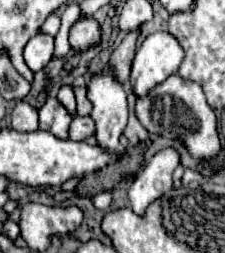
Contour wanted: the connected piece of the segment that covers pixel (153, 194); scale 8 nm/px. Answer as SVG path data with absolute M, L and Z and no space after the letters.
M164 148L152 156L146 168L136 176L128 190L130 208L142 216L146 208L172 188L172 172L180 164L180 156L174 148Z

